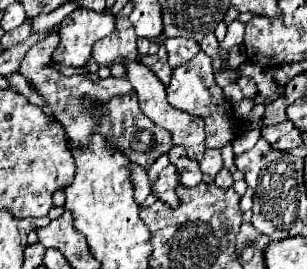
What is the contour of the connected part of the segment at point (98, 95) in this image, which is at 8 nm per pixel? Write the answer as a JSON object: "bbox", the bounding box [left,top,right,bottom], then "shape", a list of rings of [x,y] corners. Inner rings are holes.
{"bbox":[20,32,172,168],"shape":[[[52,32],[46,40],[32,46],[22,60],[20,74],[32,80],[34,88],[46,98],[46,102],[52,108],[54,120],[60,122],[74,140],[74,144],[86,146],[92,138],[88,132],[98,132],[110,140],[120,152],[124,152],[130,162],[140,164],[144,168],[150,168],[154,160],[162,154],[166,154],[172,148],[170,132],[164,132],[162,128],[154,126],[150,118],[144,116],[144,112],[138,106],[136,92],[132,84],[126,78],[98,78],[96,74],[84,74],[84,76],[64,76],[48,66],[52,56],[52,46],[58,46],[58,34]]]}

